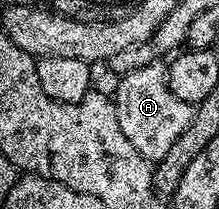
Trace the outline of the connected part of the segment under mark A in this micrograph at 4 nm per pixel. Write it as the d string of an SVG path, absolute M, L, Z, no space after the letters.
M161 61L122 75L116 82L115 102L119 129L123 129L127 141L131 141L135 149L139 149L141 156L155 165L166 156L171 145L175 145L179 133L183 133L187 125L191 125L194 104L179 101L179 97L171 93L167 67Z

